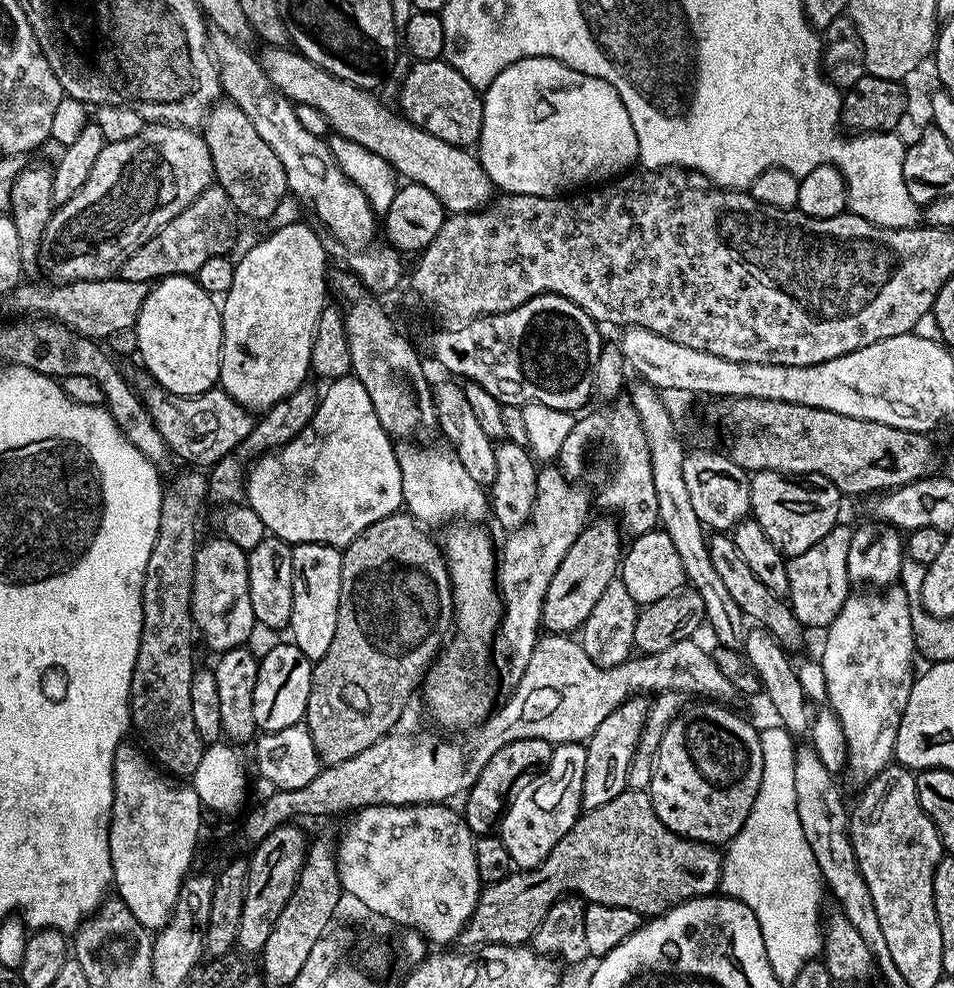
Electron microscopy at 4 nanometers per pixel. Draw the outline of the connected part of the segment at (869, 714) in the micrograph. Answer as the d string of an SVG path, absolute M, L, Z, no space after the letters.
M889 586L883 590L864 590L861 596L849 595L848 601L838 610L834 622L829 624L824 636L824 653L818 656L818 663L826 674L827 705L836 715L846 734L848 747L847 771L859 782L873 780L883 768L893 763L895 742L899 723L910 698L914 673L912 656L917 655L916 639L910 622L910 606L904 589Z

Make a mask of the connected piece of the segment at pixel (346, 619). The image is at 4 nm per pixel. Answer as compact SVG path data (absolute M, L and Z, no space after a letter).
M401 510L391 512L386 518L366 526L358 538L354 538L348 543L348 547L342 552L342 586L338 594L338 626L334 626L334 642L330 642L330 650L322 654L322 658L312 665L312 685L310 686L310 698L306 706L304 720L308 725L310 734L314 738L314 750L318 752L321 765L334 765L345 762L361 754L368 746L373 746L374 742L384 735L391 733L397 727L395 725L400 720L400 715L404 712L404 707L408 704L408 699L412 696L412 691L417 691L421 685L429 666L437 659L436 651L440 648L440 643L444 640L444 635L448 632L448 627L454 624L454 605L452 602L452 579L448 574L448 563L444 559L441 547L432 542L431 538L424 532L425 529L407 511Z

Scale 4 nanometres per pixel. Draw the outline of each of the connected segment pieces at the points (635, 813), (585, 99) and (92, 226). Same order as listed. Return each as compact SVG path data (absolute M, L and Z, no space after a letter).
M626 790L622 794L618 794L618 798L610 798L610 802L606 802L606 806L598 806L581 811L580 816L574 822L574 826L570 826L570 830L562 838L562 842L558 842L558 846L554 846L554 850L550 850L550 854L537 868L526 868L523 870L513 871L511 876L502 878L502 882L494 882L487 885L481 891L474 914L466 922L466 926L460 931L458 941L459 947L464 950L481 948L484 944L518 944L527 945L532 939L532 935L538 930L538 926L546 918L546 914L550 910L550 906L556 900L562 897L575 894L588 904L605 904L606 906L618 906L626 910L634 910L642 918L651 918L660 916L664 912L670 911L675 904L681 904L683 900L693 900L699 896L711 896L719 889L720 875L722 874L722 866L724 858L719 847L703 844L697 840L688 840L685 836L674 834L674 830L670 830L662 822L662 818L658 818L658 814L652 805L652 797L644 790Z
M527 56L525 60L519 60L510 66L506 66L506 70L502 70L498 74L498 78L494 78L494 82L490 82L490 86L483 89L482 99L484 109L482 110L478 159L486 170L492 185L499 189L501 193L513 196L559 196L568 194L573 190L583 189L585 186L600 186L605 182L611 182L625 175L633 167L631 164L635 165L640 159L638 134L634 134L634 122L630 122L630 114L626 112L626 106L622 106L622 98L618 98L618 90L614 90L614 86L610 86L610 82L606 82L602 78L582 74L549 56Z
M145 123L144 129L134 138L105 143L102 154L98 154L98 162L94 162L90 170L90 178L86 178L86 186L53 211L46 225L46 234L42 234L39 267L56 286L115 277L138 246L166 226L170 218L182 214L190 202L198 199L213 184L210 150L199 131L180 128L176 124Z

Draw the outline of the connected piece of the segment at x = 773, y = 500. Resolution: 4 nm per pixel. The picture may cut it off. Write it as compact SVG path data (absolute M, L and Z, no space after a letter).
M757 472L751 477L752 482L752 510L751 515L766 530L766 538L778 546L785 557L791 558L802 554L802 550L810 550L818 538L826 538L830 530L841 519L840 500L842 493L830 478L822 478L822 474L798 474L791 475L787 472Z

